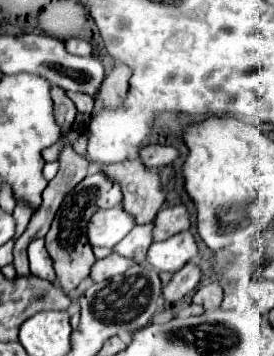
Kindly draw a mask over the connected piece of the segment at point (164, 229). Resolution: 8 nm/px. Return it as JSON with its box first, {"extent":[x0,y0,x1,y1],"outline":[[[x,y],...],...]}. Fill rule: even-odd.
{"extent":[155,205,191,241],"outline":[[[185,205],[165,207],[155,217],[155,241],[169,239],[189,229],[191,229],[191,221],[189,221],[189,211]]]}

